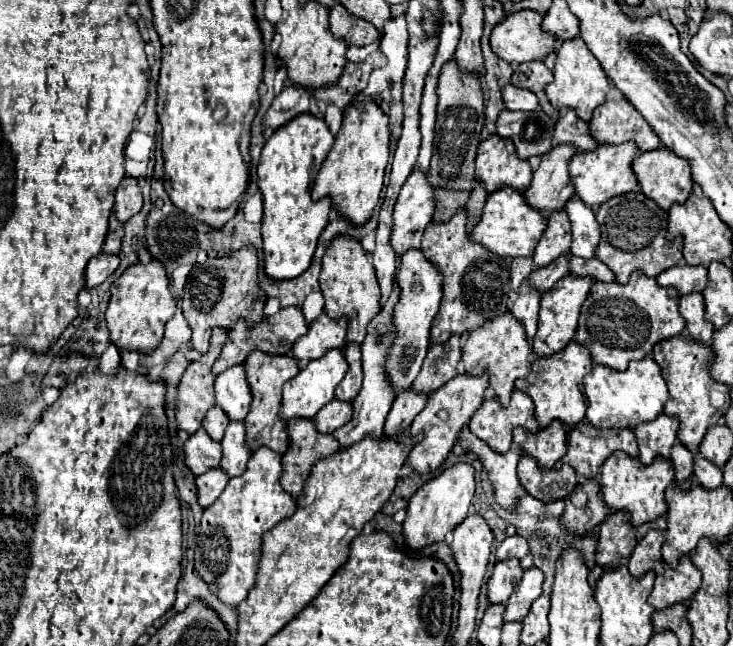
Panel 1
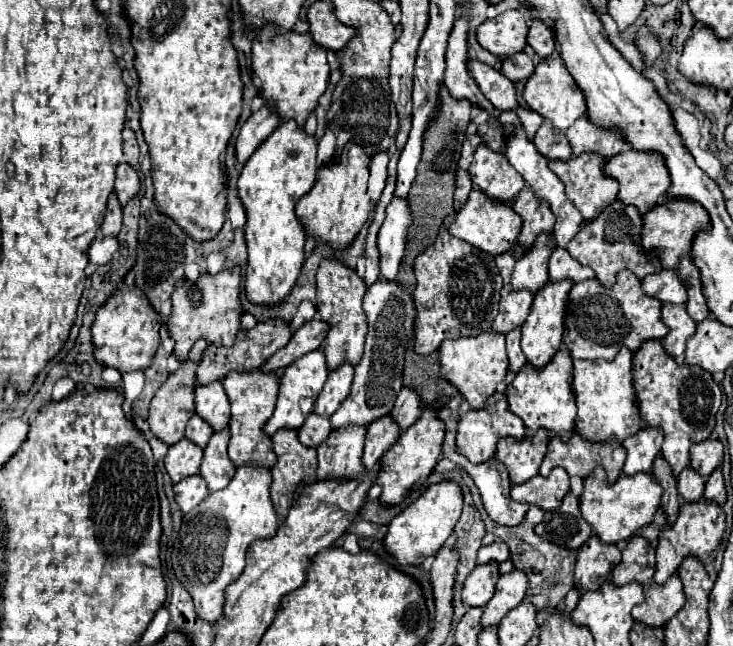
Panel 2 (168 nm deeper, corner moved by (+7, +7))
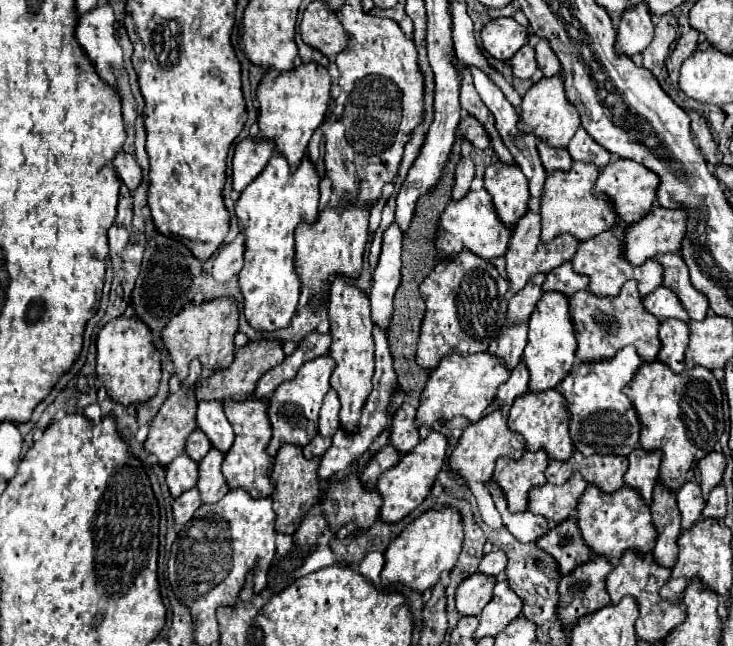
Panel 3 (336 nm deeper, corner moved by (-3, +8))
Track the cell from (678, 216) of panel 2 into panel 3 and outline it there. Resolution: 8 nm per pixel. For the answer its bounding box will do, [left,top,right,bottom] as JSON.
[623,208,687,266]

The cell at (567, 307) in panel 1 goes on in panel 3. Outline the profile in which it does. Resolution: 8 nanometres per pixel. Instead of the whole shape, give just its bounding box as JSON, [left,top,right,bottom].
[521,292,575,392]

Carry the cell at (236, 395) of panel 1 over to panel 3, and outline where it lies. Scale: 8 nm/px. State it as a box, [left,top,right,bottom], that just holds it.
[197,402,233,454]

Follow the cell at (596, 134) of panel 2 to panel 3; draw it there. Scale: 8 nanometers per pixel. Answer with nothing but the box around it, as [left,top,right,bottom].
[567,128,611,168]

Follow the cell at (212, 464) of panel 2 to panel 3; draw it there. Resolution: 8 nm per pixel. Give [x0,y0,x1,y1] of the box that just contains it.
[197,448,229,504]

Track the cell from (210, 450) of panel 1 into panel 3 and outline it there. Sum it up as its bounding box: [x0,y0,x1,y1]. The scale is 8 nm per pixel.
[165,454,197,498]

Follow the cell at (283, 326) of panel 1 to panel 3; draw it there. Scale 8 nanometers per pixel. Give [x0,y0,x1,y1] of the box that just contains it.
[195,340,283,402]

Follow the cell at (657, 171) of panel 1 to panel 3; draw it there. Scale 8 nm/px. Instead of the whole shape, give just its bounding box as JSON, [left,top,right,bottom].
[593,158,659,224]

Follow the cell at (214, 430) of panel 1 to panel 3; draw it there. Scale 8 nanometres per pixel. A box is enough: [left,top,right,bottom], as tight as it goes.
[185,430,211,462]

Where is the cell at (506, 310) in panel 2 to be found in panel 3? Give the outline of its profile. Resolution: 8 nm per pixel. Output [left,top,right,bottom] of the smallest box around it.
[495,324,527,370]

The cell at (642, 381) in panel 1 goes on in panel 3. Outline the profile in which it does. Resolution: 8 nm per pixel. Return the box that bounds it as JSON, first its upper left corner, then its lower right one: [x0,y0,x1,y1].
[559,346,643,456]

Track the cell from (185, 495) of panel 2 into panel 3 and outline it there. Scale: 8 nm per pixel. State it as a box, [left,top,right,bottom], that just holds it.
[173,488,201,524]

